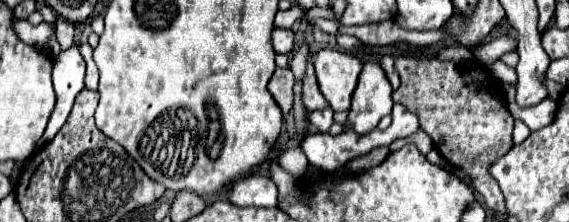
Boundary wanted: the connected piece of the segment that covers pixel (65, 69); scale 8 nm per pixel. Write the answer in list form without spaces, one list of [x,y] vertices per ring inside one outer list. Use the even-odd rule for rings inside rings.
[[[76,45],[62,51],[58,57],[54,57],[52,63],[54,63],[52,83],[54,83],[54,91],[56,91],[56,107],[54,107],[54,113],[42,135],[42,141],[38,141],[38,147],[44,147],[55,137],[60,127],[66,123],[66,117],[72,109],[76,95],[84,89],[86,65],[84,65]]]

